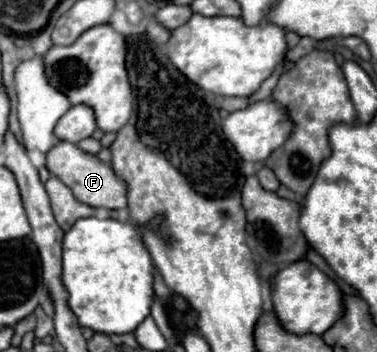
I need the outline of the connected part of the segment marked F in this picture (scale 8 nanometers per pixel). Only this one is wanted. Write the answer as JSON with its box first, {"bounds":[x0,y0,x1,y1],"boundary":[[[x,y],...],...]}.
{"bounds":[47,142,127,210],"boundary":[[[59,142],[57,146],[53,146],[47,154],[47,168],[65,186],[69,186],[73,190],[75,198],[83,204],[89,204],[93,208],[103,206],[109,210],[117,210],[117,208],[127,206],[127,184],[125,184],[125,180],[121,180],[109,164],[101,162],[95,154],[83,152],[77,144]]]}

